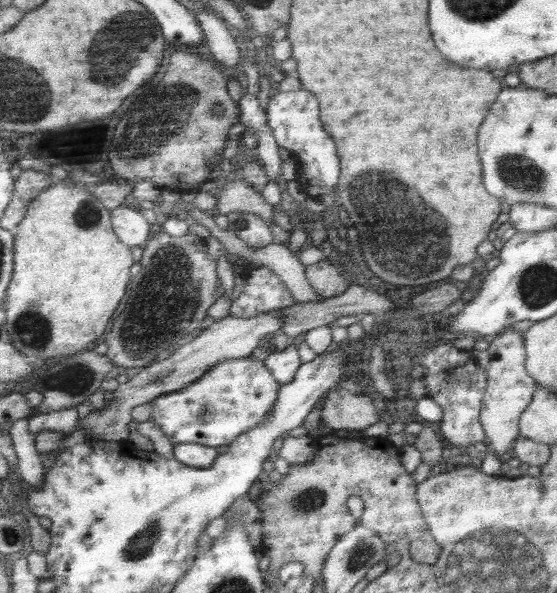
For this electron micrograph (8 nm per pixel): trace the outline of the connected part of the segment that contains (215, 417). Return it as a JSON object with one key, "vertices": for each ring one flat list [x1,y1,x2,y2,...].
{"vertices":[[252,356,226,360,217,363,216,367,208,371,206,375,202,375,202,378,198,378,196,382,192,382,188,387,153,399,149,420,152,420,155,426,163,431,163,434,174,446,177,443,199,443,208,447,230,445,238,438,238,435,254,429,269,417,269,413,273,411,273,406,277,403,281,389,282,385,277,382,263,361]]}

